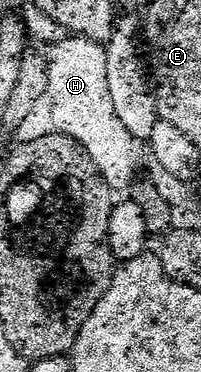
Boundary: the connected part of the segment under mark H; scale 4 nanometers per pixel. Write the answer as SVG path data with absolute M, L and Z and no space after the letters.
M70 34L49 47L48 59L50 61L49 78L52 87L52 98L48 103L48 112L50 117L52 116L53 122L51 125L57 131L70 136L84 146L111 191L120 192L120 190L126 189L131 184L134 172L138 168L138 152L136 150L138 141L125 129L112 105L112 96L108 89L105 47L99 41Z

